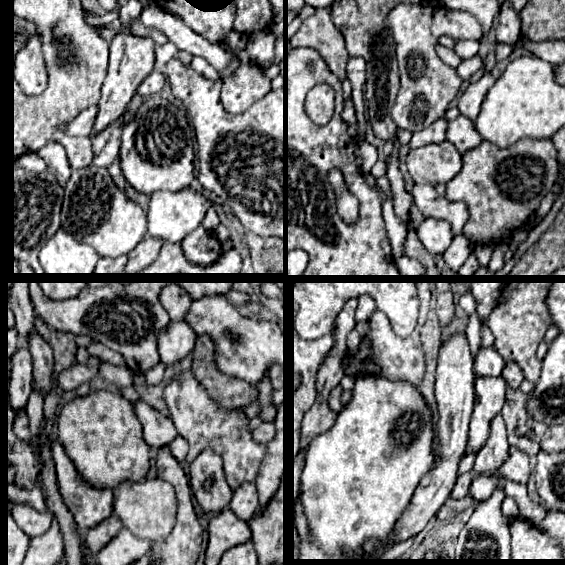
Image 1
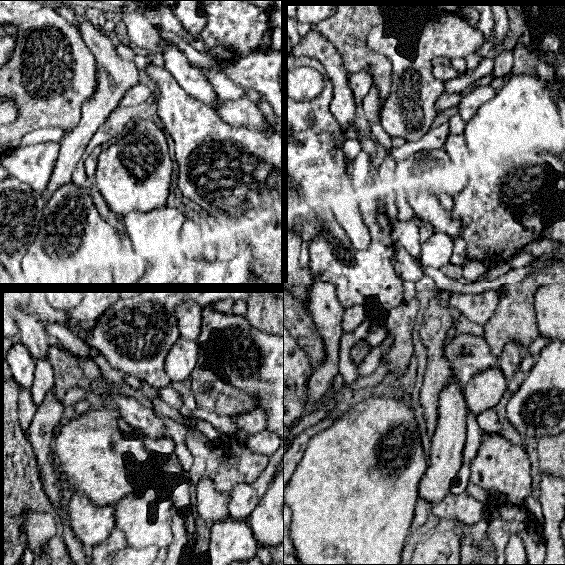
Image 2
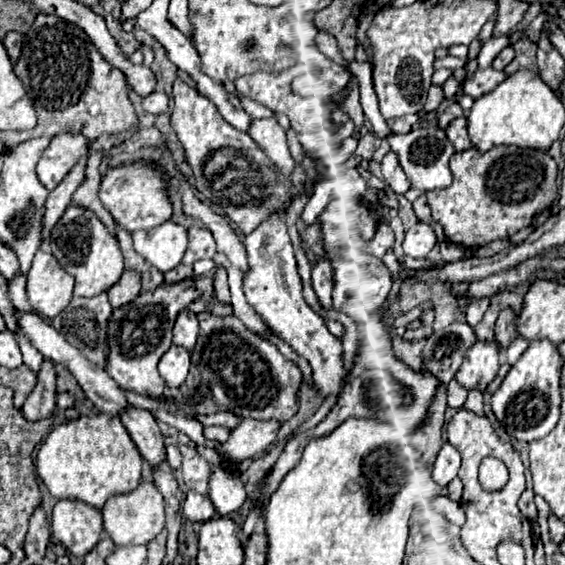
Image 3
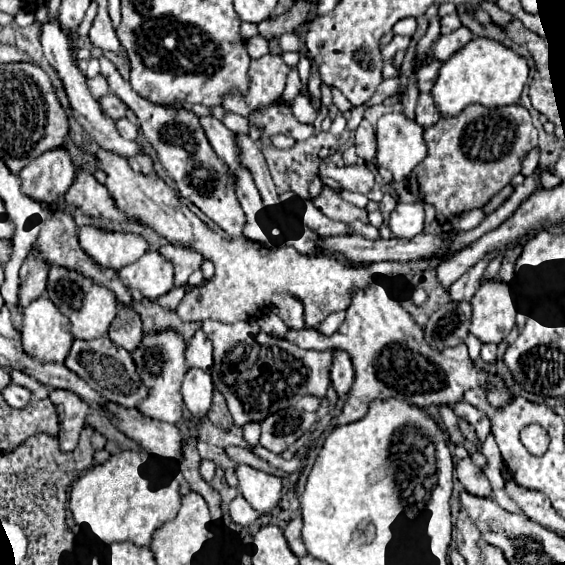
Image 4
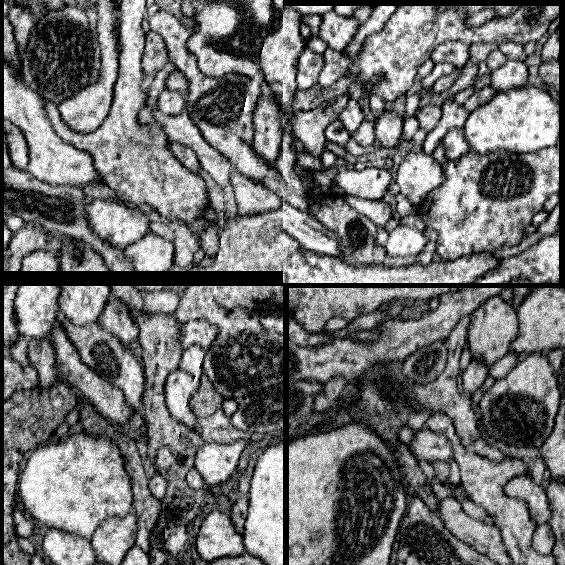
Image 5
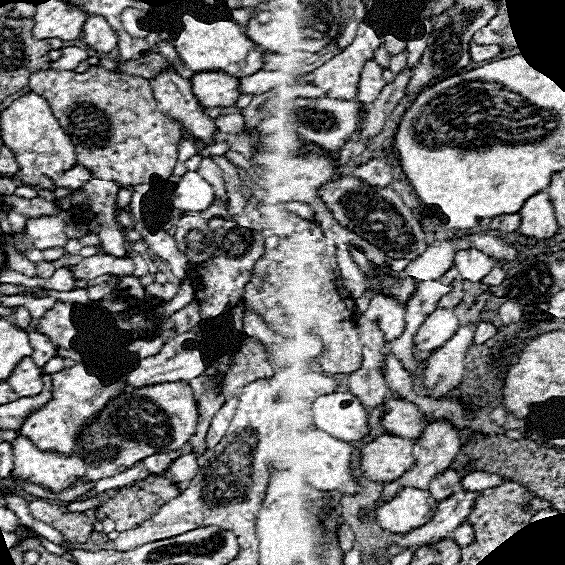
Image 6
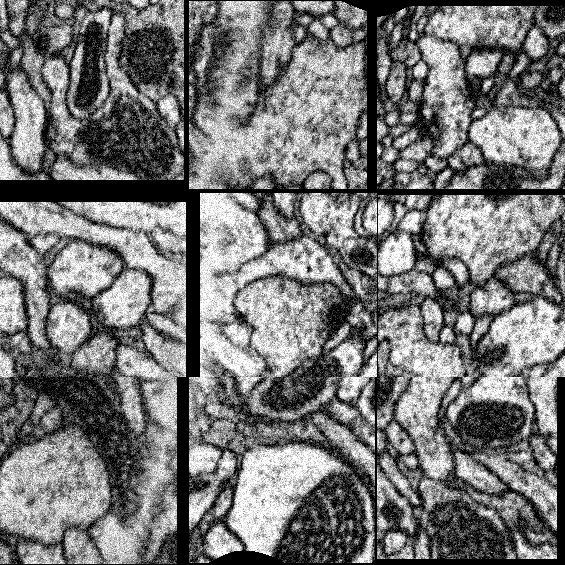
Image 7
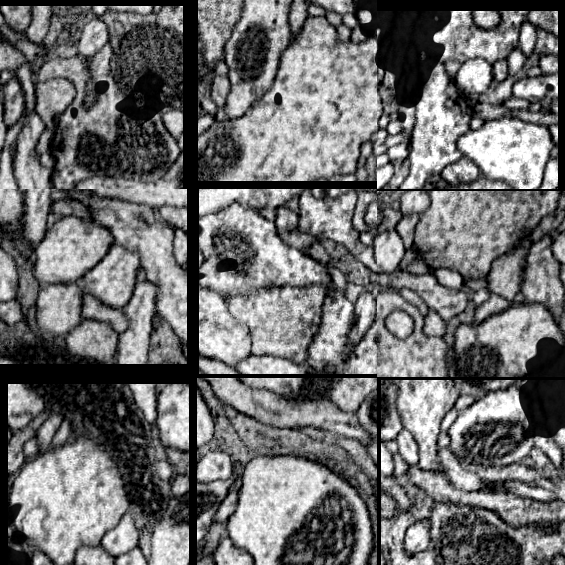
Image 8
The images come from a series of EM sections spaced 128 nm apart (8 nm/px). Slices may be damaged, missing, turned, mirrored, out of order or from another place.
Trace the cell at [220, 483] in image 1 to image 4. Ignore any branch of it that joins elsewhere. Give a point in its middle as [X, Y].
[242, 513]

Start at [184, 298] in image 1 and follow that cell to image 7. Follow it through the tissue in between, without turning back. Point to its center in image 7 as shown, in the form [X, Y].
[244, 363]

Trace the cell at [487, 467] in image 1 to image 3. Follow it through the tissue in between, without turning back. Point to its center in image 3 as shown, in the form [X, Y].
[475, 399]

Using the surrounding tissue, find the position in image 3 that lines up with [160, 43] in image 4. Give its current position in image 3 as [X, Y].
[216, 29]

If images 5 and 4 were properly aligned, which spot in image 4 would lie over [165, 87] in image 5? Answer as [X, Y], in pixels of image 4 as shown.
[123, 118]

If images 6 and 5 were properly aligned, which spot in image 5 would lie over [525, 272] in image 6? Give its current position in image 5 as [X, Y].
[180, 504]

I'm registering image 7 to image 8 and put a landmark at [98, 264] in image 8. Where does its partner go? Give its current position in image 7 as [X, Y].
[96, 295]

